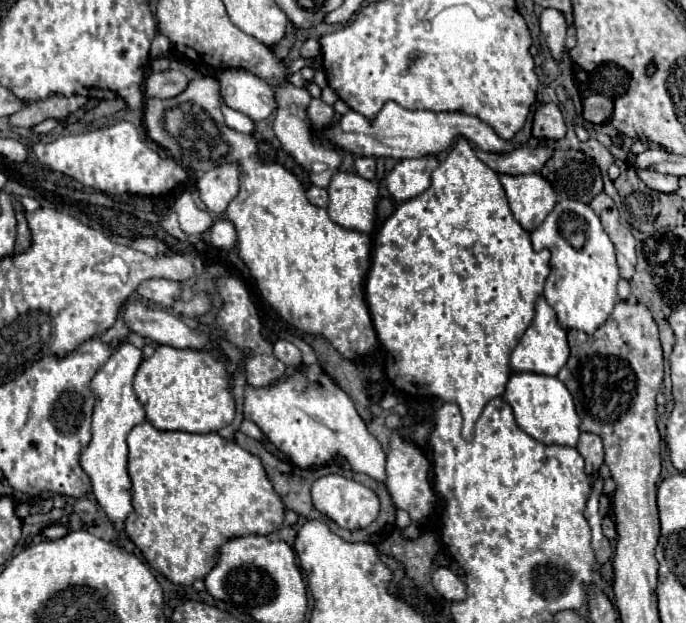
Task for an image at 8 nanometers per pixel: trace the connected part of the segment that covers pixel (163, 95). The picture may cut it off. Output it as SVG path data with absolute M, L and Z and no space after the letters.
M160 71L160 73L152 73L146 79L146 87L144 93L146 97L156 97L156 99L172 99L178 93L182 93L188 85L188 79L182 71Z

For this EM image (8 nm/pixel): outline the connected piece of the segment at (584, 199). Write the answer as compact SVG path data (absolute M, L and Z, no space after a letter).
M556 149L542 167L540 175L554 187L558 197L590 205L602 191L598 165L582 151Z

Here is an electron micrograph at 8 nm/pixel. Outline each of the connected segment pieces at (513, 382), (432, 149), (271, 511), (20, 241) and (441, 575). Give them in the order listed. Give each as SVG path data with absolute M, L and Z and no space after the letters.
M512 373L504 399L510 403L516 415L516 423L542 445L568 445L576 447L580 437L580 417L576 413L574 399L566 385L556 377L536 375L536 373Z
M388 101L384 109L376 115L374 121L368 121L356 111L348 111L342 115L330 129L316 131L318 137L332 141L334 145L360 155L360 157L392 157L392 159L408 159L408 157L426 157L444 153L458 137L466 137L482 151L488 153L510 153L516 149L514 141L506 141L496 135L496 131L480 121L478 117L466 113L432 113L432 111L410 111L400 107L394 101Z
M148 421L140 423L128 435L128 473L130 473L130 479L132 479L132 505L134 505L134 511L126 521L126 535L142 551L149 566L158 571L160 575L164 575L168 581L176 583L176 585L192 585L196 579L204 579L210 573L210 569L216 565L216 555L220 553L220 547L228 539L244 537L244 535L268 535L268 533L280 529L282 521L284 521L284 503L282 503L280 495L274 491L272 481L268 479L268 475L266 475L266 471L262 467L262 461L256 455L248 453L246 449L238 447L234 441L222 439L218 433L196 435L196 433L182 433L182 431L158 431Z
M24 211L16 213L18 219L18 237L16 237L16 253L24 253L30 247L30 229L26 225L26 215Z
M438 567L432 573L432 585L446 601L462 601L466 597L466 587L460 577L446 567Z

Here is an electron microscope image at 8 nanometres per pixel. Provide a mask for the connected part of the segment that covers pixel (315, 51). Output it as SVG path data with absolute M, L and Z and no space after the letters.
M307 39L303 42L300 50L300 55L303 58L315 58L320 56L321 48L318 40Z

